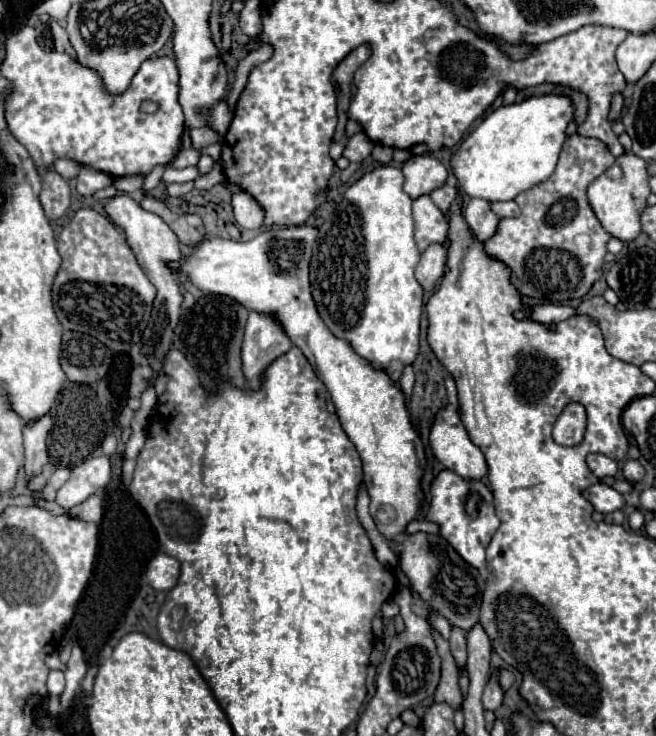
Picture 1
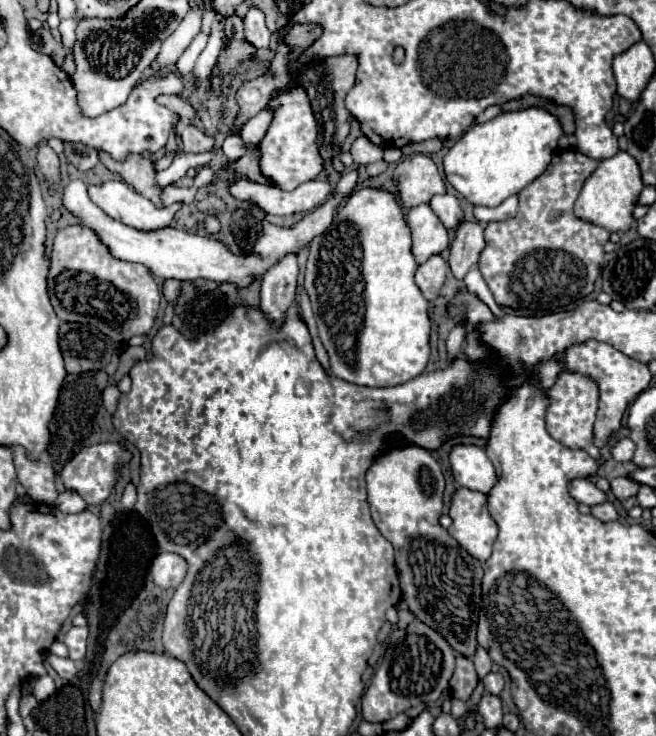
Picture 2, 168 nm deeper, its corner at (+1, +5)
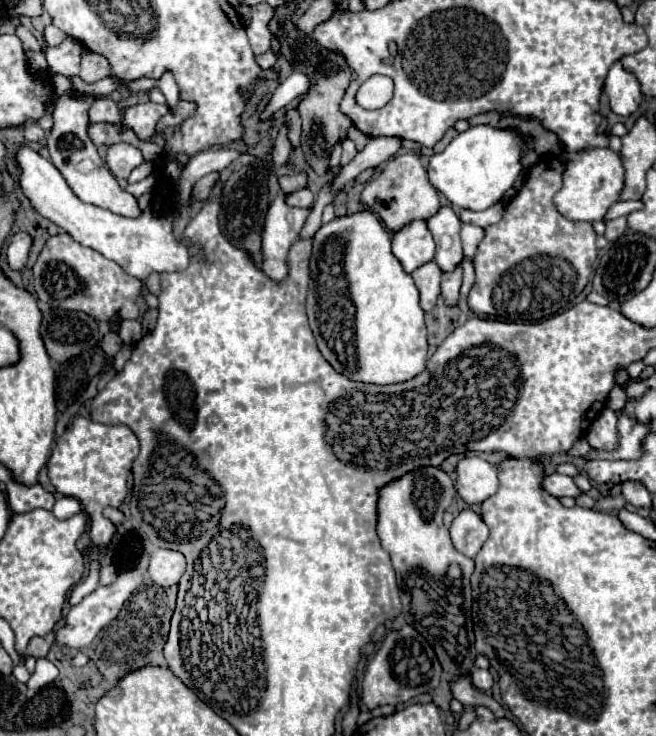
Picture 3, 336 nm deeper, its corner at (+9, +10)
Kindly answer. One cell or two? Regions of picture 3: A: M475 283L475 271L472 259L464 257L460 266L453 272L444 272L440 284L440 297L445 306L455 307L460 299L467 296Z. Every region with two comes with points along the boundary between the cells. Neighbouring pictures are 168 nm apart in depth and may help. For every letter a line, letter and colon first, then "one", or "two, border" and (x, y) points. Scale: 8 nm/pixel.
A: two, border (461, 264), (462, 278), (459, 292), (464, 296)

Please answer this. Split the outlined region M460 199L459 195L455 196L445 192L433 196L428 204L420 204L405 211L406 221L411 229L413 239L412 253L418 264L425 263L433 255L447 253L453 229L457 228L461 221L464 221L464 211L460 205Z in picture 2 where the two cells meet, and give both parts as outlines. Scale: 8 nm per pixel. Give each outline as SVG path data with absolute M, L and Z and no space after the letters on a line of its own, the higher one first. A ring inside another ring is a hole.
M445 192L433 196L428 203L441 223L450 231L457 228L461 221L464 221L464 211L460 205L460 199L459 195L455 196Z
M427 203L406 210L406 221L413 239L412 253L417 263L425 263L433 255L447 253L452 231L441 223Z

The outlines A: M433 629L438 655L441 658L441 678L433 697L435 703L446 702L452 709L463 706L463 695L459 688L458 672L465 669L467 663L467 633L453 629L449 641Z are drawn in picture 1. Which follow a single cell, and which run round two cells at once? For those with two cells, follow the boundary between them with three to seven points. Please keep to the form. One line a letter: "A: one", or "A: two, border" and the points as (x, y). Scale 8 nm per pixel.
A: two, border (449, 641), (449, 652), (458, 671)

